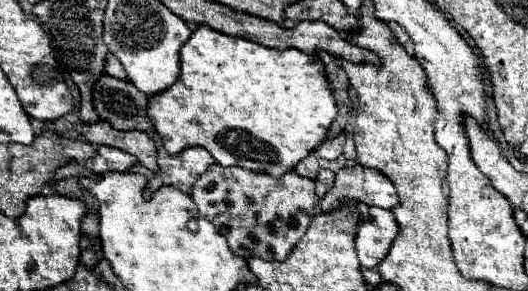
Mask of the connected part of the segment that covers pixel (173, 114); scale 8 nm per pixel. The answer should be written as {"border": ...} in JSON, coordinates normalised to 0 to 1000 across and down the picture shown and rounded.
{"border":[[[373,89],[373,103],[366,103],[358,137],[347,151],[347,165],[343,165],[343,254],[339,254],[335,282],[328,296],[320,296],[316,309],[282,330],[282,351],[278,351],[278,405],[290,419],[290,440],[305,467],[316,522],[339,529],[343,515],[350,515],[358,502],[384,502],[388,515],[400,522],[400,536],[419,570],[456,570],[456,577],[468,577],[479,591],[506,591],[517,605],[532,605],[532,598],[555,584],[566,550],[574,550],[581,529],[589,529],[597,515],[597,502],[604,502],[604,488],[616,481],[619,447],[623,447],[627,419],[634,412],[634,399],[638,399],[638,351],[627,323],[627,296],[616,268],[616,234],[604,206],[589,199],[585,186],[578,186],[563,165],[544,165],[544,172],[502,165],[502,158],[491,158],[487,144],[472,144],[468,131],[438,131],[422,110],[407,110],[396,89]]]}

